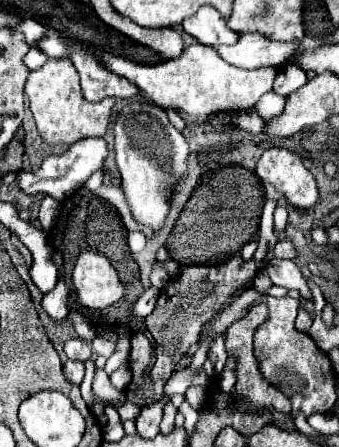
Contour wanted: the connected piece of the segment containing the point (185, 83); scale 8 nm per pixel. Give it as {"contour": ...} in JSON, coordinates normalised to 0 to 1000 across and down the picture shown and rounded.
{"contour":[[[569,98],[540,112],[528,130],[487,134],[457,148],[422,148],[398,143],[375,130],[333,125],[316,116],[286,116],[292,130],[333,157],[339,166],[375,174],[392,183],[434,228],[481,242],[481,246],[516,246],[534,264],[563,273],[605,273],[622,255],[640,251],[705,251],[705,246],[740,246],[758,224],[805,201],[805,179],[817,157],[805,152],[758,152],[758,157],[717,157],[676,148],[634,107],[617,107],[605,98]]]}

